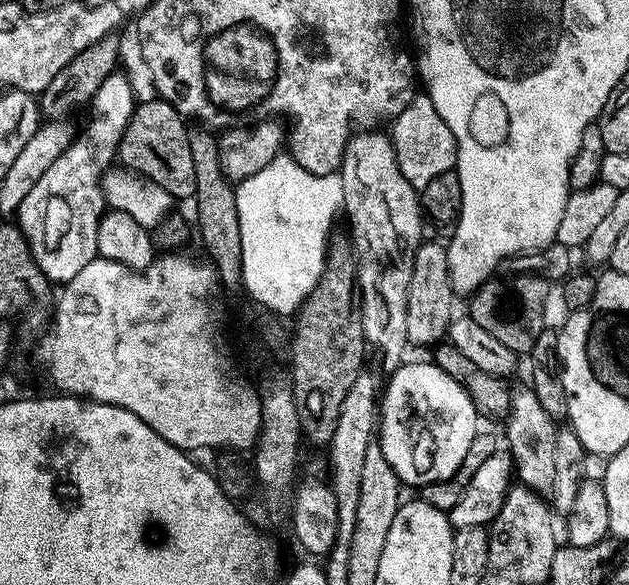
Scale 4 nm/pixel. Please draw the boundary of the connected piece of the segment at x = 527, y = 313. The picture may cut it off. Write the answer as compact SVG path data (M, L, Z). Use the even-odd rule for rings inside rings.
M519 274L516 278L503 278L500 282L488 280L470 295L471 310L469 316L489 336L501 340L501 344L513 348L513 352L520 356L530 355L531 349L537 344L537 338L542 336L545 329L543 317L547 314L547 297L551 290L548 279L535 274Z

